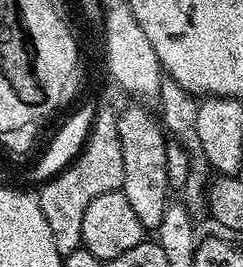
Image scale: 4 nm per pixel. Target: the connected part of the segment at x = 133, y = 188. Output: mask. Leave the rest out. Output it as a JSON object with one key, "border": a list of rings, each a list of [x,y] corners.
{"border":[[[127,107],[119,115],[121,157],[125,160],[125,177],[121,190],[133,208],[137,221],[141,221],[143,230],[147,233],[158,232],[161,217],[169,202],[169,173],[165,167],[168,140],[163,139],[165,131],[160,120],[152,115],[143,107]]]}

